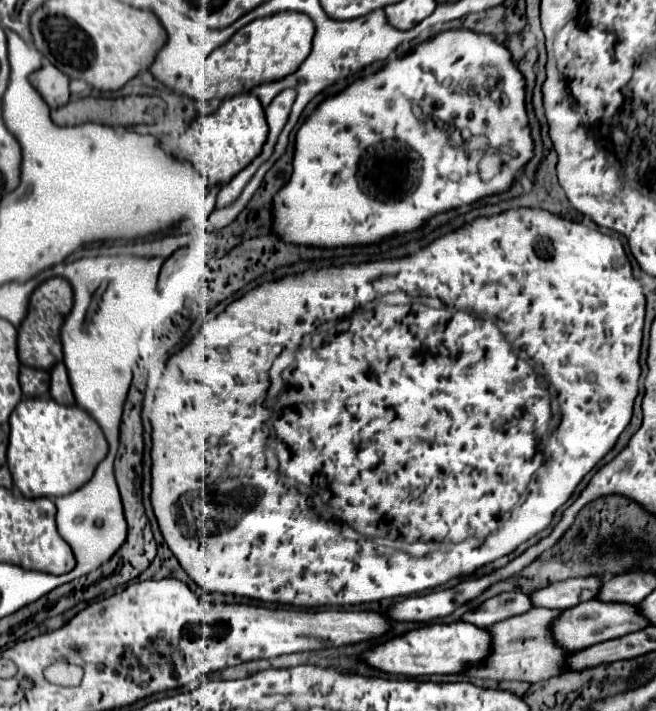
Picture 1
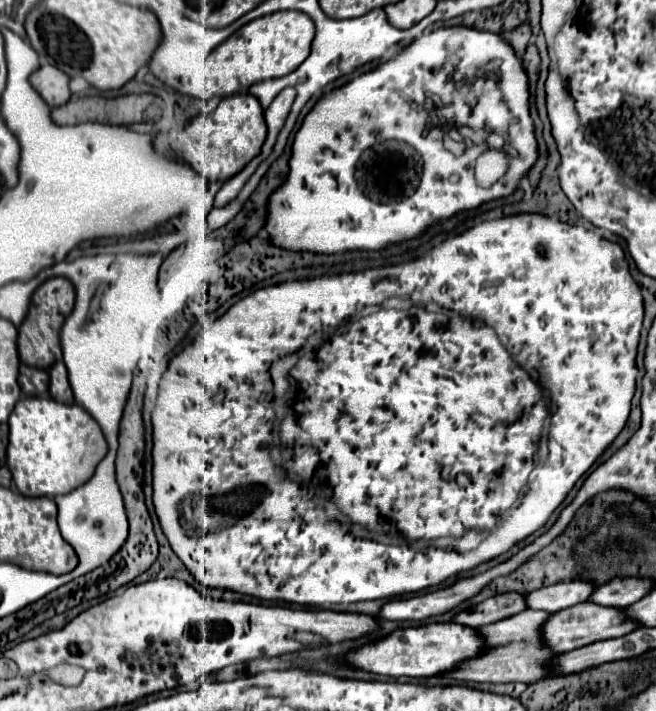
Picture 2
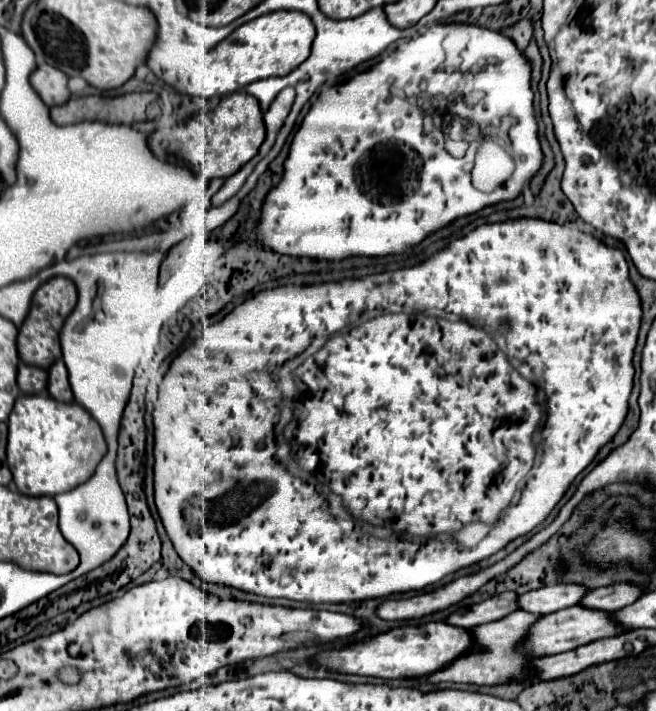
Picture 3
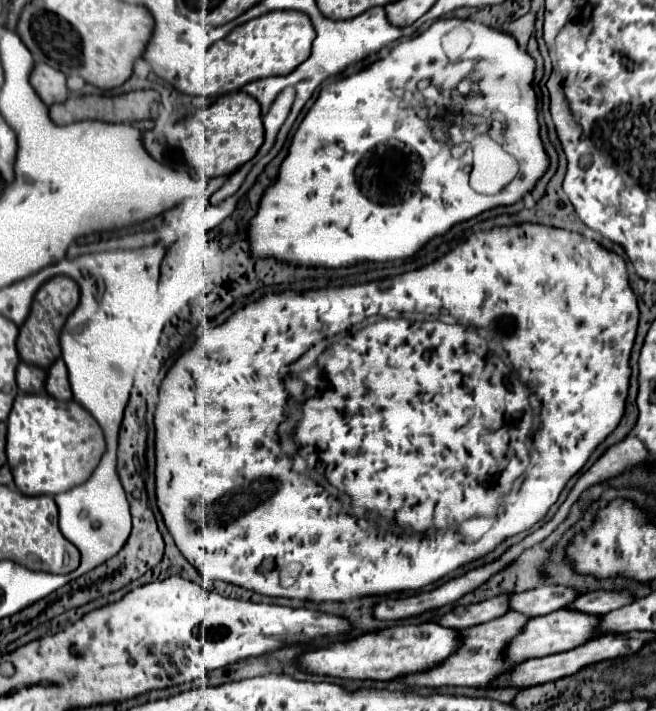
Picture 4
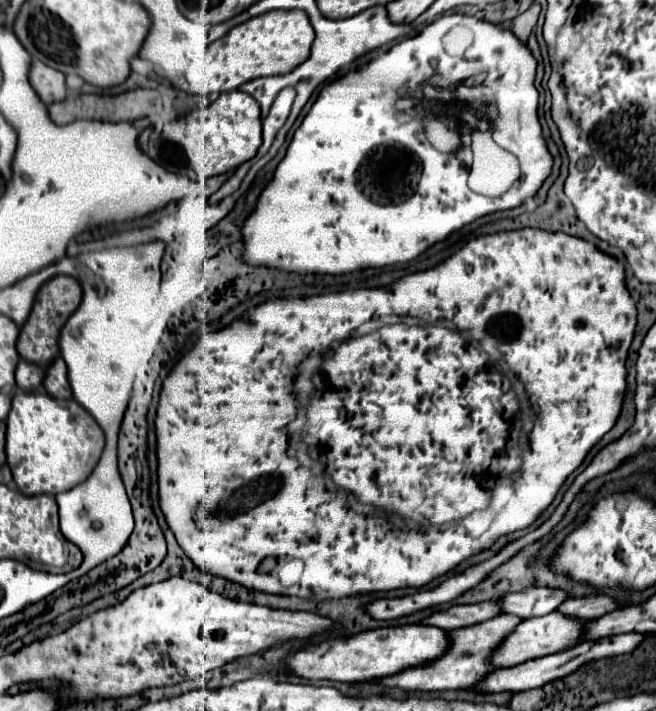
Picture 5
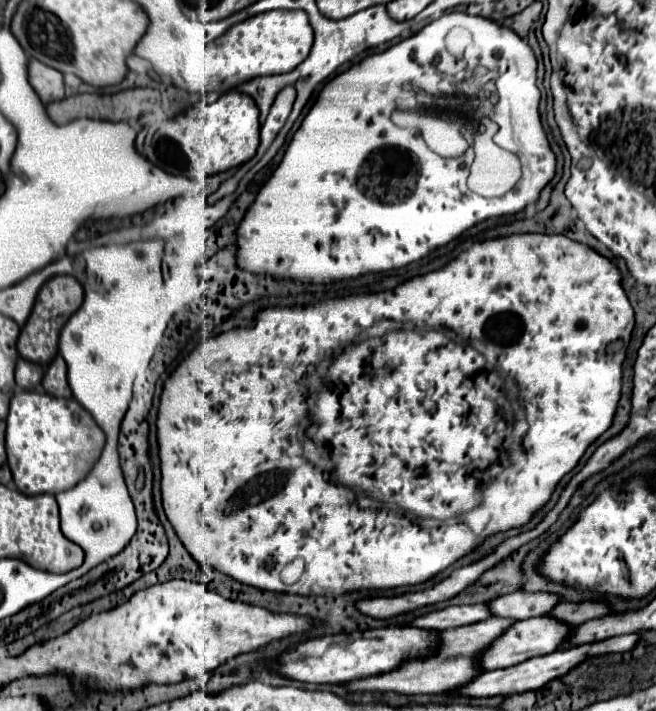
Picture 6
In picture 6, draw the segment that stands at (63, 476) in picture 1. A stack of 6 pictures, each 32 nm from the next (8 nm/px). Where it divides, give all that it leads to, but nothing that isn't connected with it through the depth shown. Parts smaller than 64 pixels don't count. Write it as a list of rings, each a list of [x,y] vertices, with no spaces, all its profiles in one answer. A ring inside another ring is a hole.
[[[18,390],[6,418],[6,454],[14,482],[22,494],[58,494],[78,484],[104,448],[104,432],[74,400]]]

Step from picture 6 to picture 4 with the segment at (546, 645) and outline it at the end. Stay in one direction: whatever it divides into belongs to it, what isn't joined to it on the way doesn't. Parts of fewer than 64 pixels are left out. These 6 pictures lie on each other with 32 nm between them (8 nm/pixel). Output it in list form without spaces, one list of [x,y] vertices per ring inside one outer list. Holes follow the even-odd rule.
[[[556,610],[546,616],[530,618],[530,622],[524,624],[524,632],[520,632],[520,636],[516,636],[516,640],[512,640],[512,644],[508,644],[508,656],[510,656],[508,660],[524,662],[530,658],[540,658],[540,656],[548,656],[548,654],[566,652],[568,648],[576,648],[596,634],[598,620],[600,620],[600,616],[588,616],[588,614],[570,612],[570,610]]]

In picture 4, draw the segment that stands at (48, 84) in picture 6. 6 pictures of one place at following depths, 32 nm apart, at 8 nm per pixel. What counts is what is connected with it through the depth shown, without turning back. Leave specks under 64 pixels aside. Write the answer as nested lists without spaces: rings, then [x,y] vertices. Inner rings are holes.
[[[36,62],[30,74],[30,84],[36,90],[36,94],[44,100],[46,106],[52,106],[56,102],[64,102],[68,98],[68,88],[66,88],[66,76],[50,68],[48,64]]]

